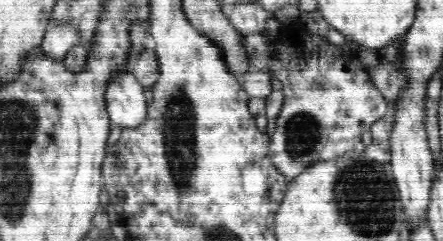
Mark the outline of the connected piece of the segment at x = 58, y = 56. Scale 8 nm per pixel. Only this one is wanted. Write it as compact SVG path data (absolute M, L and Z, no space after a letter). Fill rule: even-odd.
M54 23L47 26L40 47L48 58L63 62L70 48L83 42L78 29L70 23Z

